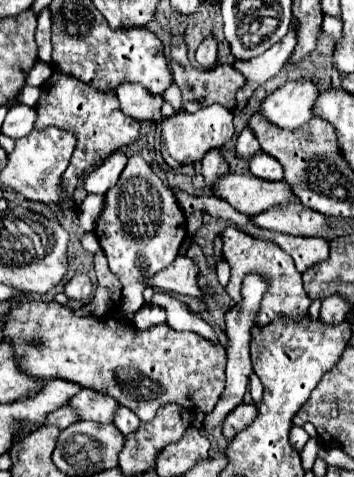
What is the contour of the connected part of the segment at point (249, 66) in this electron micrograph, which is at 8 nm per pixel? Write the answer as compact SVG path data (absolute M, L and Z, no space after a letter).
M294 28L286 34L284 40L280 40L280 44L274 44L268 52L264 52L258 58L252 58L248 62L234 62L234 68L246 78L246 86L240 88L240 92L236 94L236 108L232 110L232 114L238 114L248 100L252 98L252 94L272 76L276 76L280 72L280 68L286 64L288 56L292 54L296 46L296 34Z

